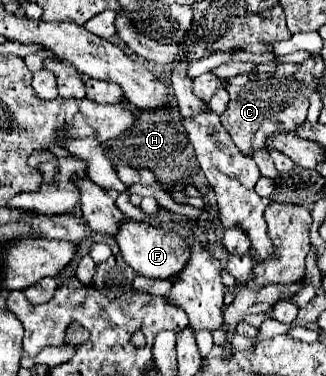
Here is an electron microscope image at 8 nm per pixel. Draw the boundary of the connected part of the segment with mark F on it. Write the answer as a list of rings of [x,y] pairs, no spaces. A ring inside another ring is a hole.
[[[125,220],[119,224],[115,242],[121,250],[123,260],[141,276],[153,278],[153,280],[163,280],[163,278],[173,278],[177,276],[183,266],[189,260],[189,244],[173,230],[163,230],[161,226],[151,226],[147,222],[135,222],[135,220]]]

